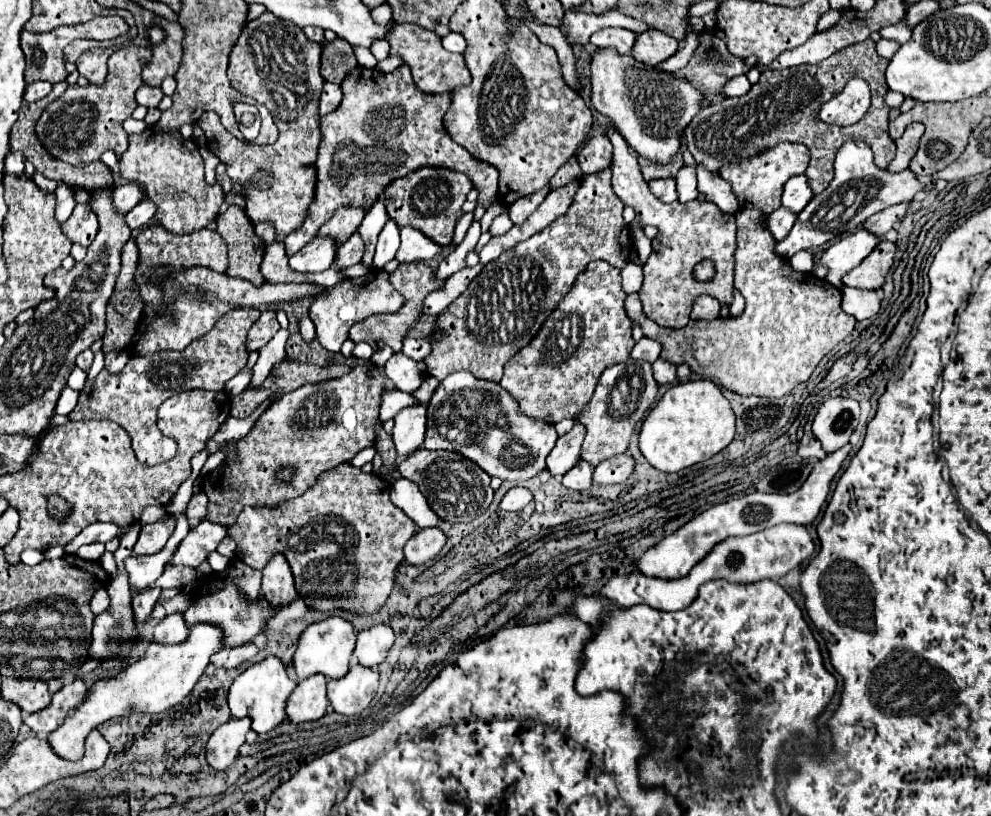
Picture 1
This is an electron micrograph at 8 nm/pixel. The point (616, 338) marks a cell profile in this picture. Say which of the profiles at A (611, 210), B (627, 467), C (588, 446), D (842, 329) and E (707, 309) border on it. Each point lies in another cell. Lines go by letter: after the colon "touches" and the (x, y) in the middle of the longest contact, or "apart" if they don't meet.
A: touches (555, 308)
B: apart
C: touches (597, 383)
D: touches (625, 309)
E: apart

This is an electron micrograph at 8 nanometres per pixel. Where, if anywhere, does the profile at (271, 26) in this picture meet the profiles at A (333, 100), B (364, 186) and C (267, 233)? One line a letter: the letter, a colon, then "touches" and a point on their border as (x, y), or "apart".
A: touches (319, 99)
B: touches (316, 181)
C: touches (272, 225)

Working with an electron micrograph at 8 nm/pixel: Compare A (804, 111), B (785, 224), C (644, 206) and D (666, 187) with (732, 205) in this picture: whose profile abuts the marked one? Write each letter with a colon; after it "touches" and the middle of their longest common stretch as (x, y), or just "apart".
A: touches (705, 167)
B: apart
C: touches (719, 207)
D: apart

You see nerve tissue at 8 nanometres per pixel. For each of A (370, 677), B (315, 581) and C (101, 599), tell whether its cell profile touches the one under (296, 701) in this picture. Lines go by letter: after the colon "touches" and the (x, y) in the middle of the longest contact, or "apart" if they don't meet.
A: touches (327, 695)
B: apart
C: apart

